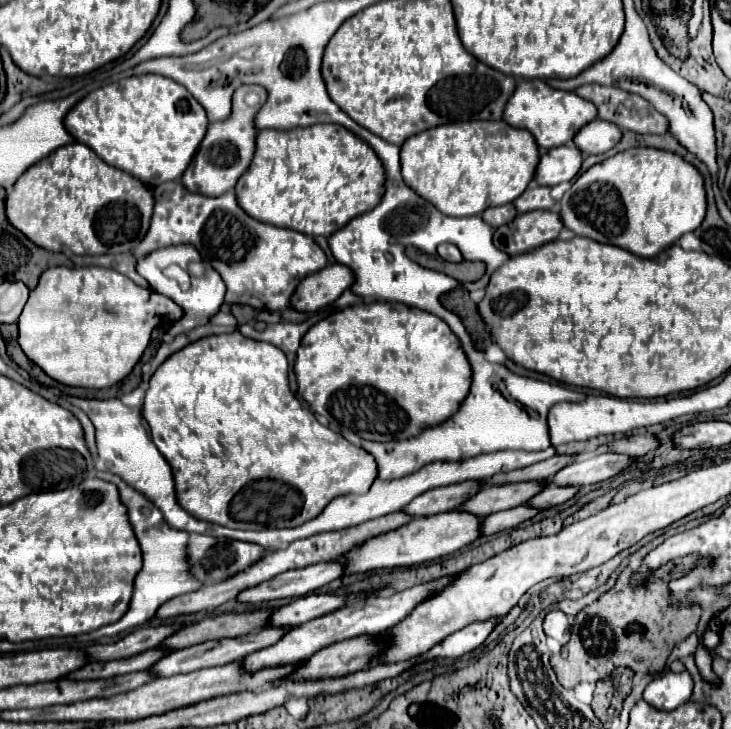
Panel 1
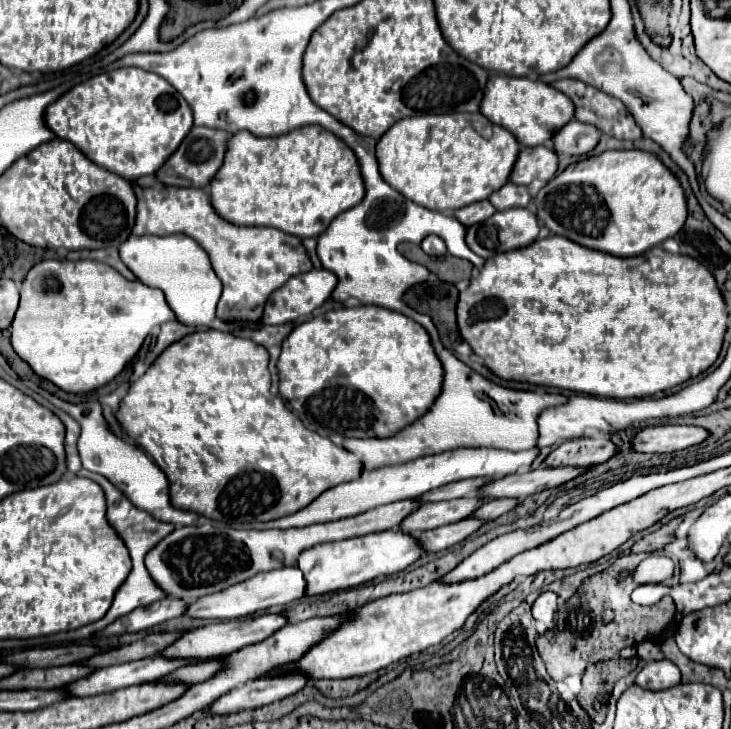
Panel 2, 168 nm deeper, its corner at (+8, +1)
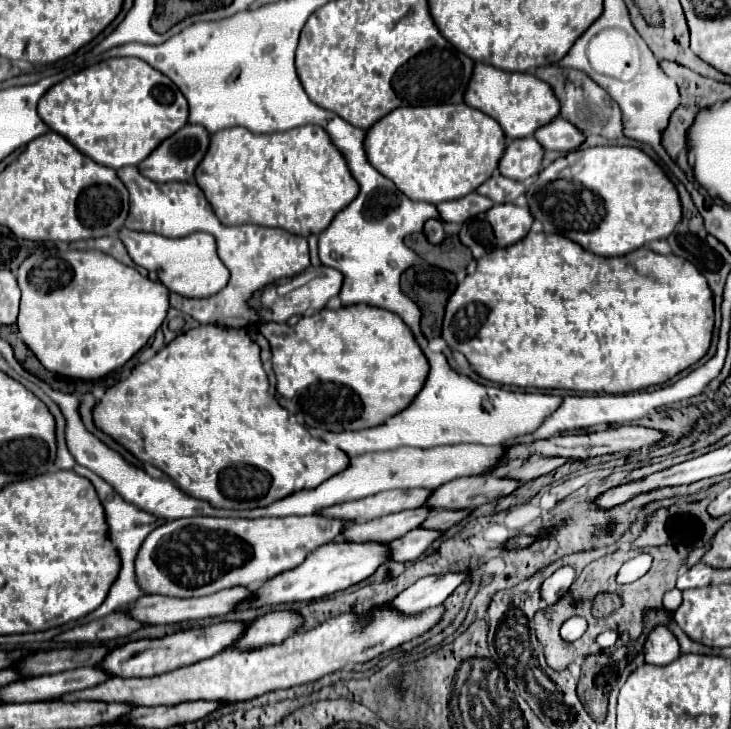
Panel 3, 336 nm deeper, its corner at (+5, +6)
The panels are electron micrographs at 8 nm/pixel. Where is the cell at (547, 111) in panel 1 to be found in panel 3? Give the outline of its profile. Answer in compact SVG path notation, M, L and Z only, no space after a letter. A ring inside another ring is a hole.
M481 62L475 64L475 76L471 78L471 88L467 88L465 104L495 118L507 138L533 136L541 126L547 126L559 116L559 100L547 82L535 78L533 74L505 72Z

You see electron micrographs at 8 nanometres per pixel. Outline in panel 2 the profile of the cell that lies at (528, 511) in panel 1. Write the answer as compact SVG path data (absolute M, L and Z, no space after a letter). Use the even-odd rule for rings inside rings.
M464 519L458 523L450 523L432 531L424 531L422 535L418 533L416 537L420 537L420 543L424 545L424 553L440 553L460 541L464 541L466 537L470 537L474 531L478 531L478 527L484 521L478 519Z

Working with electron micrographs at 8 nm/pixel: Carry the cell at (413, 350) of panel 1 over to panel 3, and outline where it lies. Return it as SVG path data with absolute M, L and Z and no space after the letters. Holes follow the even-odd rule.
M353 304L339 310L323 308L311 316L303 316L295 326L261 322L257 330L271 344L277 392L299 406L309 428L343 432L381 426L415 400L429 374L429 362L413 338L411 328L395 312L377 306Z

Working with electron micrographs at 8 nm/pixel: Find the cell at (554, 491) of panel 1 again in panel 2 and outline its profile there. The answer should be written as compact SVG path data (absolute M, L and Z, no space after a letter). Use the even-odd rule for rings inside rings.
M494 499L494 501L486 501L484 505L480 505L480 509L476 509L476 513L472 513L474 519L482 519L482 521L492 521L504 513L508 513L518 501L512 499Z

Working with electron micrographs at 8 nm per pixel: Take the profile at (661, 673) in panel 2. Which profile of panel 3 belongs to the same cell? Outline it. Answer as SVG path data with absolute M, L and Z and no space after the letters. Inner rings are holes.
M667 626L655 628L645 642L645 662L653 666L669 666L679 658L679 642Z

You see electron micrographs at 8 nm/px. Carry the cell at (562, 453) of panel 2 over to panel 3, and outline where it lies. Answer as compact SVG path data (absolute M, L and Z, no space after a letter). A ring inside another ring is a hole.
M535 456L535 458L529 458L527 462L523 462L517 470L511 470L507 476L527 482L527 480L535 480L543 474L549 474L551 470L555 470L571 460L573 458L563 458L563 456Z

